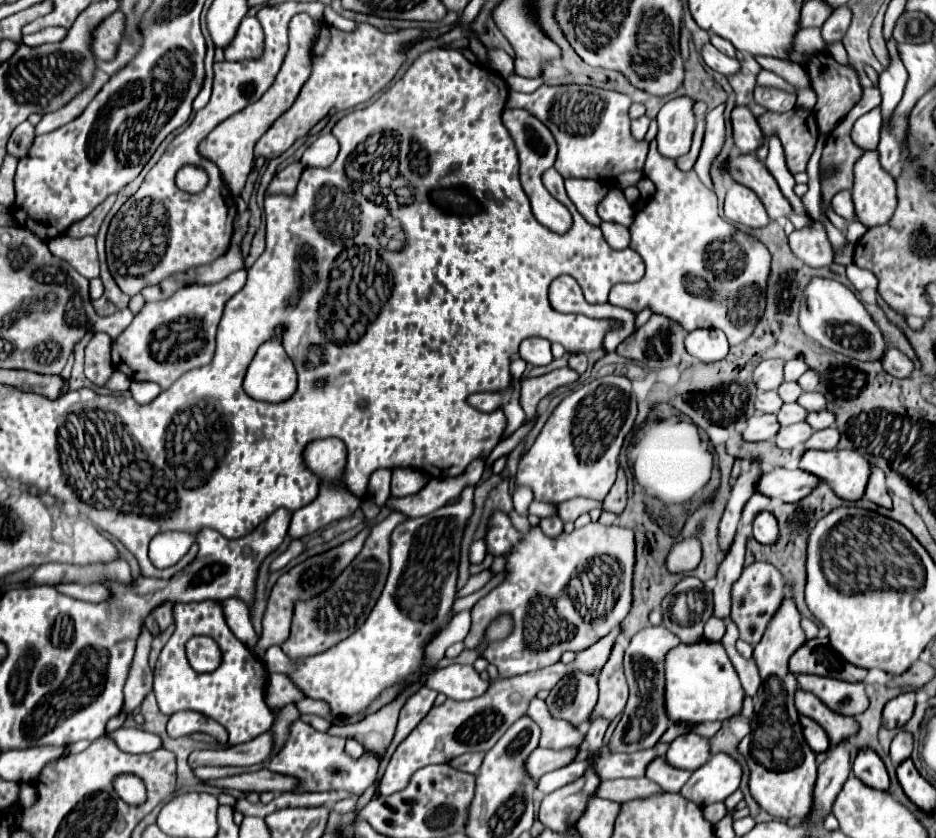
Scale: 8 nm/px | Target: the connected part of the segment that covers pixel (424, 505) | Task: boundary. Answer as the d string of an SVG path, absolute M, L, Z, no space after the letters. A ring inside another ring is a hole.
M476 460L468 470L452 480L434 480L424 486L418 494L396 498L391 496L386 507L391 511L399 511L408 517L420 517L434 512L436 508L444 506L448 500L462 494L466 486L476 486L476 482L482 478L482 462Z

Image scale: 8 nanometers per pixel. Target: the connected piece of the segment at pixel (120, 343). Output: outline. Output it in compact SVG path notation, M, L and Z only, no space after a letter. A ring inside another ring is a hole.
M238 270L216 284L192 284L184 286L174 294L174 298L168 298L164 302L148 302L140 314L134 316L132 324L114 340L112 344L112 362L118 370L128 374L130 380L150 380L162 386L162 390L170 388L184 372L192 368L200 368L204 364L210 364L214 356L214 338L216 338L216 326L220 322L224 304L244 288L246 284L246 270Z

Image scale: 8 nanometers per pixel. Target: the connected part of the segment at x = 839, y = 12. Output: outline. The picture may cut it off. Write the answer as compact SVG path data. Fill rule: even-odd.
M840 6L832 12L832 16L824 22L822 26L822 36L826 40L826 44L834 42L834 40L842 40L848 26L852 22L852 10L848 6Z

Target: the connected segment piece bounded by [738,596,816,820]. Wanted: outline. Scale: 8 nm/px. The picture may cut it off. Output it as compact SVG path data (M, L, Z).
M786 596L776 618L768 624L764 638L754 648L754 662L758 666L762 684L756 694L756 706L752 716L752 732L742 738L738 752L744 756L750 768L750 794L762 810L768 810L776 818L804 818L812 808L812 786L816 780L816 754L804 742L800 714L794 704L798 680L788 670L790 656L806 642L800 628L800 612L792 596Z

